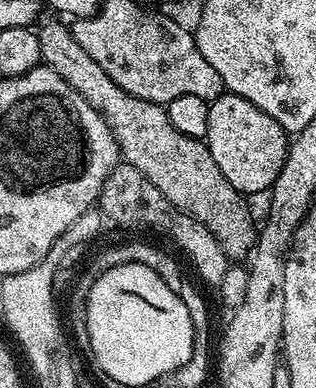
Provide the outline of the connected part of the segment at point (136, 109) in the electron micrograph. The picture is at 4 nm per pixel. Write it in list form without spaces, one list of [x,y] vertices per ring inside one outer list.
[[[43,17],[36,30],[42,62],[100,111],[117,141],[119,155],[127,165],[141,172],[179,211],[200,220],[229,259],[243,259],[257,241],[257,229],[252,224],[245,197],[224,180],[205,141],[176,131],[167,119],[165,107],[124,92],[77,44],[67,23],[61,17],[49,17]]]

